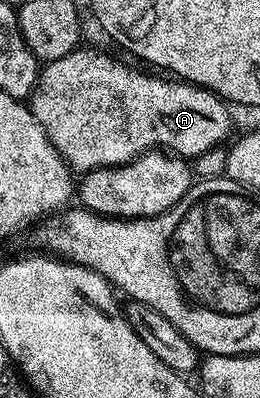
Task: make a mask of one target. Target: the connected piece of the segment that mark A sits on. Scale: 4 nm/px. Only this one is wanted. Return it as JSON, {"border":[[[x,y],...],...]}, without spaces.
{"border":[[[84,49],[71,50],[66,56],[47,63],[39,71],[36,87],[30,95],[31,112],[44,129],[44,137],[73,171],[87,172],[99,166],[121,166],[153,148],[163,148],[185,160],[193,160],[199,154],[214,149],[231,132],[229,103],[212,91],[156,72],[143,74],[140,70],[132,71],[126,63],[100,50]]]}

